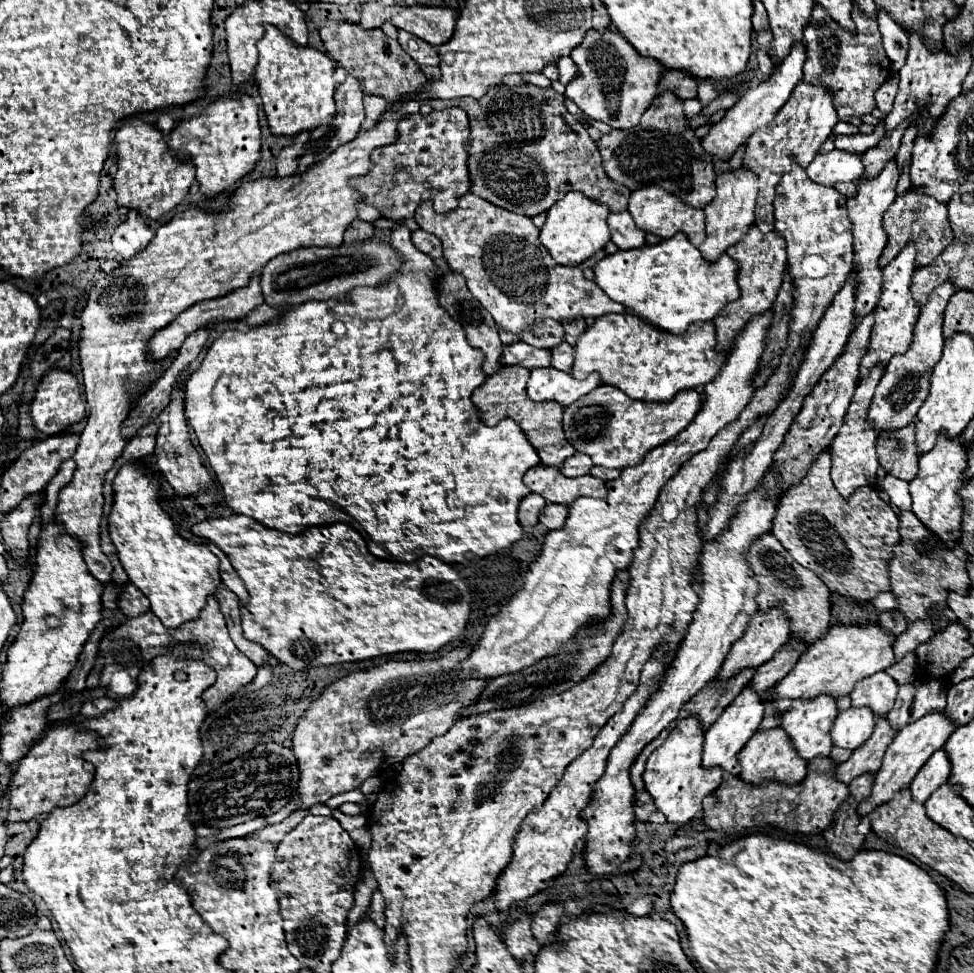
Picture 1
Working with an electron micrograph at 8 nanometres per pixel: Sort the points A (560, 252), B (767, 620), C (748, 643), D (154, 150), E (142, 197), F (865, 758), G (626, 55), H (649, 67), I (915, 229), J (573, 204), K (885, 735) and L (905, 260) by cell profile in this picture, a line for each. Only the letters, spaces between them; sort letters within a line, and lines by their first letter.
A J
B C
D E
F K
G H
I
L

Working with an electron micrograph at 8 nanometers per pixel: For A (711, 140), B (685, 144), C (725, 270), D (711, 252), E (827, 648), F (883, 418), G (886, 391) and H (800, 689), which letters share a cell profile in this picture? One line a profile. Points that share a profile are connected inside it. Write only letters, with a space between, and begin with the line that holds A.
A
B
C
D
E H
F G

